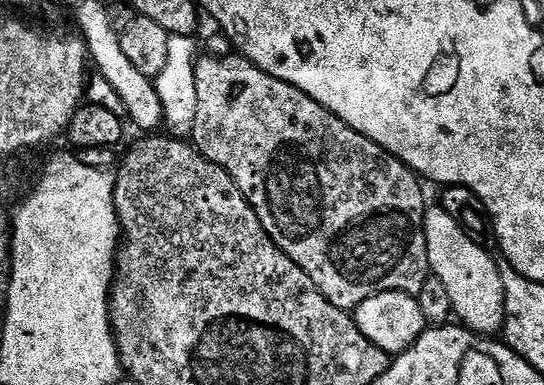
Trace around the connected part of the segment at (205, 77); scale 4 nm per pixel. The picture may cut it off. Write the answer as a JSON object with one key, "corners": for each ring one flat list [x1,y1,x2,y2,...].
{"corners":[[213,55,199,56,194,62,194,74,196,75,196,119,192,144,199,153,204,154,209,161,216,163,226,174,234,180,236,187,244,195,244,199,256,211,264,231,316,283,323,295,336,307,353,311,358,308,364,299,368,299,377,293,413,293,417,295,427,277,431,276,428,263,428,243,424,239,424,215,428,208,426,197,422,194,423,182,417,173,414,173,403,161,390,156,376,143,372,143,364,135,357,133,352,127,348,127,336,114,330,113,316,99,304,95,296,87,260,71,260,67,253,65,248,58,241,55,227,55,215,57]]}

